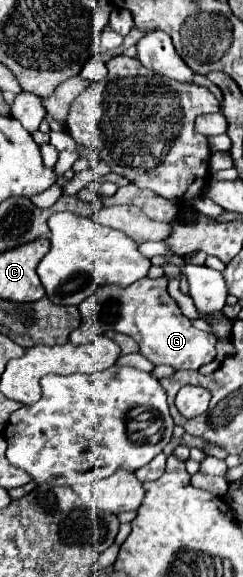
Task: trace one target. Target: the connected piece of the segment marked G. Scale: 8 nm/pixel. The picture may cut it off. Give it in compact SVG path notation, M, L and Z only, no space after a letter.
M165 276L157 280L141 278L129 288L123 288L119 284L103 284L91 298L79 304L79 310L81 326L73 330L69 338L73 344L85 344L93 340L93 336L101 336L107 330L115 330L131 336L139 344L141 354L151 364L167 364L175 370L199 370L203 364L209 364L217 354L217 336L193 328L191 320L181 314L177 302L169 296Z

